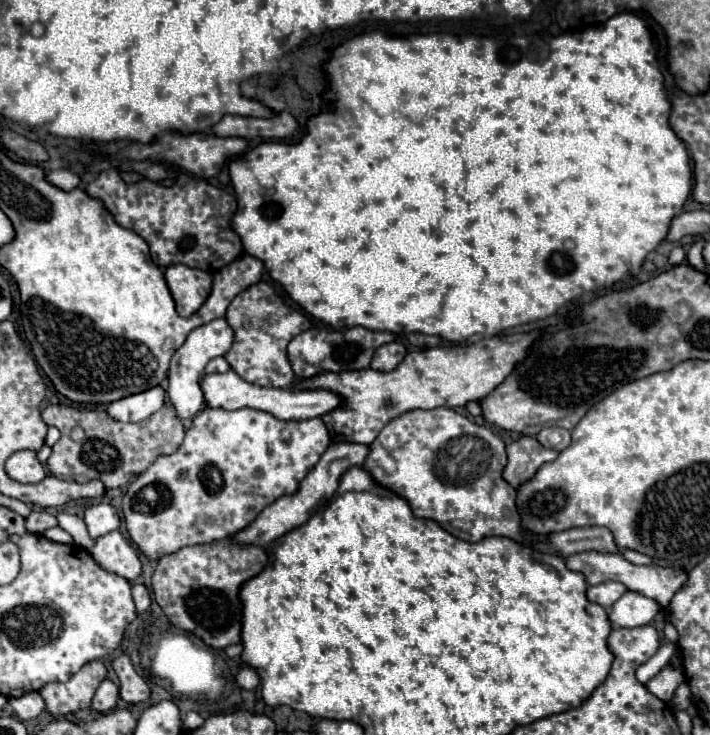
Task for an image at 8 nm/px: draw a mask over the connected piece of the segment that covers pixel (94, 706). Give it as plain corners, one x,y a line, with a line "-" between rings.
103,680
103,684
97,688
93,702
91,702
91,710
107,714
109,710
113,710
119,702
119,688
111,682
111,680

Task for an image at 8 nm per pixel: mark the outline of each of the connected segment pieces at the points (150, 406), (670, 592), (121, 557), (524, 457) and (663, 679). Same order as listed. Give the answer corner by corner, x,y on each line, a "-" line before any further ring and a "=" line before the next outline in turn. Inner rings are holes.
153,386
145,392
115,400
107,406
109,416
121,422
141,422
157,412
165,404
165,390
161,386
=
581,552
581,554
573,554
567,560
567,568
573,572
583,572
585,580
589,584
599,584
605,580
617,580
621,584
627,586
627,590
631,592
639,592
651,600
655,600
661,606
661,612
665,614
665,638
669,642
677,642
677,630
671,628
671,620
669,620
669,604
673,600
673,596
687,584
689,574
685,568
665,568
665,566
635,566
631,562
627,562
621,554
601,554
601,552
=
117,530
97,538
87,552
101,568
105,568
107,572
115,572
131,582
141,574
137,550
=
521,436
507,446
507,456
509,462
503,470
503,480
517,490
521,484
531,480
545,462
555,460
559,452
541,446
533,436
=
667,664
665,668
661,668
661,672
659,672
655,678
651,678
651,680
647,682
647,690
649,690
653,696
657,696
659,700
669,702
669,700
673,698
673,692
677,690
677,686
679,686
681,682
685,682
683,670
677,668
677,666

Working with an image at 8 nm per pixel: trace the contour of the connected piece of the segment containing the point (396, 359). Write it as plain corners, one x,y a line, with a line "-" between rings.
389,342
389,344
383,344
381,348
377,348
373,360
371,360
371,368
373,370
393,370
401,360
403,356
407,354
405,346
399,344
399,342

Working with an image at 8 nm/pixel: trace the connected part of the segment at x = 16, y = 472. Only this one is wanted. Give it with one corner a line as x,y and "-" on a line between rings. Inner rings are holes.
19,450
11,454
5,462
5,472
11,480
21,484
35,484
45,478
43,464
37,460
35,452
31,450

